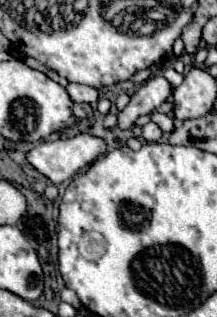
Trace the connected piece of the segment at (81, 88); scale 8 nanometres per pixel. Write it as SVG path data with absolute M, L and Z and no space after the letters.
M67 84L67 94L71 96L73 102L87 102L91 106L95 106L99 98L99 92L85 84Z

